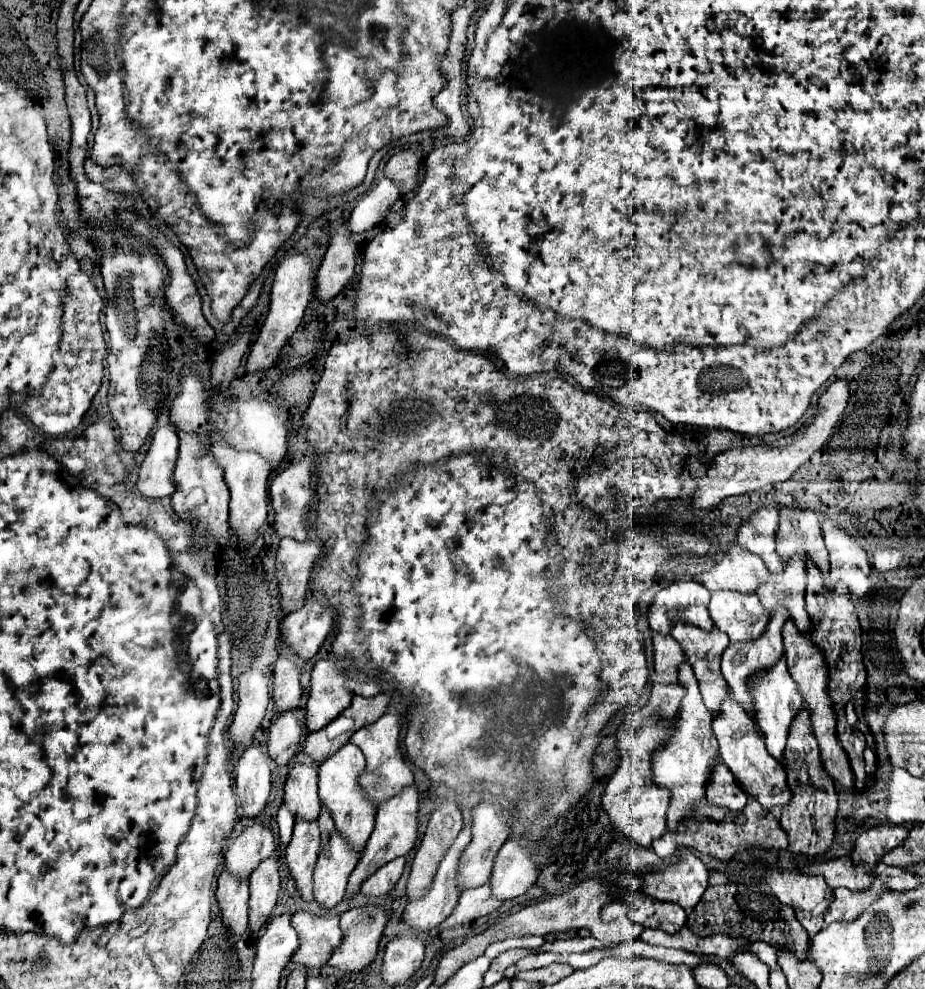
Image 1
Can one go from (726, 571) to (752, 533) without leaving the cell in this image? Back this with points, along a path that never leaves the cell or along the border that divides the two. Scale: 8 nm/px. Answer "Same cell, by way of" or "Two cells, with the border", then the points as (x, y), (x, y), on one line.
Two cells, with the border (736, 541), (741, 546), (745, 546), (746, 549), (757, 554), (757, 556), (760, 556), (770, 573)

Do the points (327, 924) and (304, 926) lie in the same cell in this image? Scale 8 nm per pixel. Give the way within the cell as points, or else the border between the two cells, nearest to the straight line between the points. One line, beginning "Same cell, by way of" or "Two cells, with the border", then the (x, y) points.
Same cell, by way of (316, 933)

